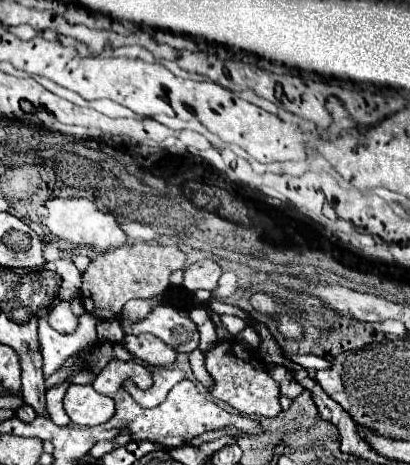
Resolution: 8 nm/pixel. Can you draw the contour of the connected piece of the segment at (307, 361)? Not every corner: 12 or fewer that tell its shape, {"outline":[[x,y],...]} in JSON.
{"outline":[[313,354],[286,355],[302,367],[328,369],[331,362]]}

